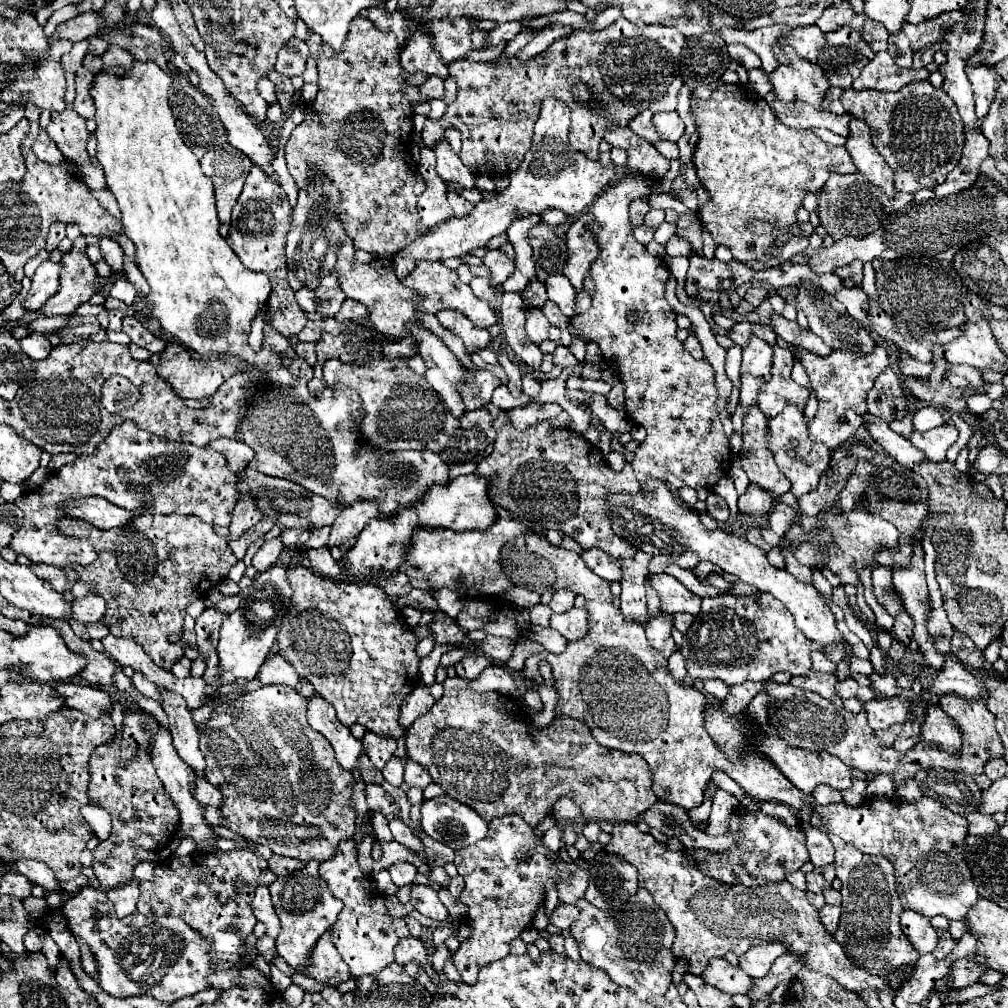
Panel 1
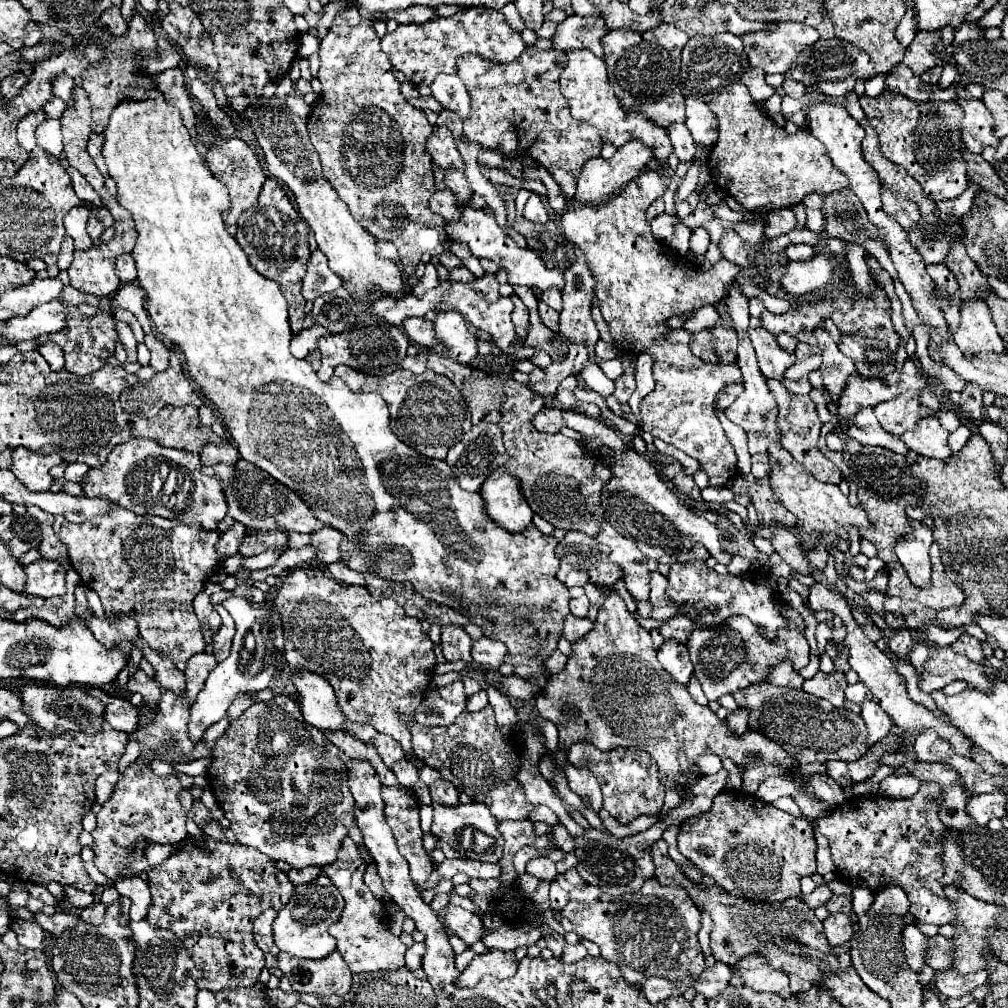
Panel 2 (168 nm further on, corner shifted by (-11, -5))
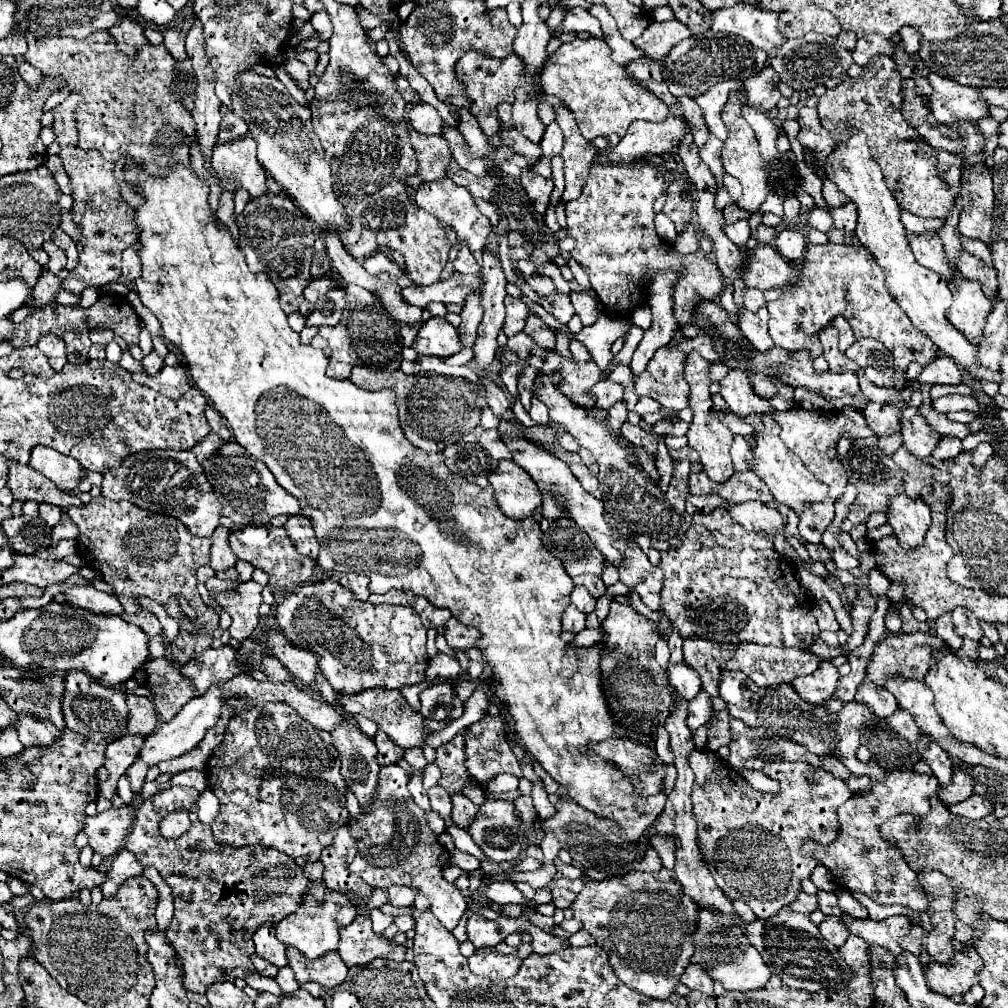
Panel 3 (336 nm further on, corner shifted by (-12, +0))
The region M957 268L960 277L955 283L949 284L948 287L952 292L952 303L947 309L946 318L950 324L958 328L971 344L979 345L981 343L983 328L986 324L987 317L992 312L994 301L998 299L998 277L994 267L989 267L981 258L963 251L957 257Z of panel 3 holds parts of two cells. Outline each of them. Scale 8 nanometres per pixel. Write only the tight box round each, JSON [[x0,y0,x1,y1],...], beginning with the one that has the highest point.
[[956,251,998,302],[947,276,994,345]]

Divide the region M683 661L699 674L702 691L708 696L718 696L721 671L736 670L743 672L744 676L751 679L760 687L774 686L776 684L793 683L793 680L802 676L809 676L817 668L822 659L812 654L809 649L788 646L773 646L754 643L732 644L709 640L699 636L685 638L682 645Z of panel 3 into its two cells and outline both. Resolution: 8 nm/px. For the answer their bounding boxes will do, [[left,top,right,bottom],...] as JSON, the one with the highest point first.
[[683,635,738,696],[723,643,822,687]]

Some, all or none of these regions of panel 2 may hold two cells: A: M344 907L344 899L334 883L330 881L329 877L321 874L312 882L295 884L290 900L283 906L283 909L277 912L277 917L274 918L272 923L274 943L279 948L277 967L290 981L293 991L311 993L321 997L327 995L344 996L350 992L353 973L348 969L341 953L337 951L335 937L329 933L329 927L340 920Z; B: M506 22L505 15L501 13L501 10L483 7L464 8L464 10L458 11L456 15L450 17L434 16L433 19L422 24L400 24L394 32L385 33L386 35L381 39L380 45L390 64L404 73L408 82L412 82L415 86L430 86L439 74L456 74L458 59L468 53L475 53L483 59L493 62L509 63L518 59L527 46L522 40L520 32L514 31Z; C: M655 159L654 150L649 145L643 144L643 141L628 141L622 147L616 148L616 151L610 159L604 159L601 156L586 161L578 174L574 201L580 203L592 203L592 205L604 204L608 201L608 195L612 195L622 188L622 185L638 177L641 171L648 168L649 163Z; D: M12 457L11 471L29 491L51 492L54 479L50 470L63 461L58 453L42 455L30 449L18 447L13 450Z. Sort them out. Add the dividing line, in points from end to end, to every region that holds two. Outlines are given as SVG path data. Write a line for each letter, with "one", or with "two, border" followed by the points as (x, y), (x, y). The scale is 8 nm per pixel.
A: two, border (336, 950), (318, 959), (298, 957), (282, 950), (279, 951)
B: one
C: one
D: one

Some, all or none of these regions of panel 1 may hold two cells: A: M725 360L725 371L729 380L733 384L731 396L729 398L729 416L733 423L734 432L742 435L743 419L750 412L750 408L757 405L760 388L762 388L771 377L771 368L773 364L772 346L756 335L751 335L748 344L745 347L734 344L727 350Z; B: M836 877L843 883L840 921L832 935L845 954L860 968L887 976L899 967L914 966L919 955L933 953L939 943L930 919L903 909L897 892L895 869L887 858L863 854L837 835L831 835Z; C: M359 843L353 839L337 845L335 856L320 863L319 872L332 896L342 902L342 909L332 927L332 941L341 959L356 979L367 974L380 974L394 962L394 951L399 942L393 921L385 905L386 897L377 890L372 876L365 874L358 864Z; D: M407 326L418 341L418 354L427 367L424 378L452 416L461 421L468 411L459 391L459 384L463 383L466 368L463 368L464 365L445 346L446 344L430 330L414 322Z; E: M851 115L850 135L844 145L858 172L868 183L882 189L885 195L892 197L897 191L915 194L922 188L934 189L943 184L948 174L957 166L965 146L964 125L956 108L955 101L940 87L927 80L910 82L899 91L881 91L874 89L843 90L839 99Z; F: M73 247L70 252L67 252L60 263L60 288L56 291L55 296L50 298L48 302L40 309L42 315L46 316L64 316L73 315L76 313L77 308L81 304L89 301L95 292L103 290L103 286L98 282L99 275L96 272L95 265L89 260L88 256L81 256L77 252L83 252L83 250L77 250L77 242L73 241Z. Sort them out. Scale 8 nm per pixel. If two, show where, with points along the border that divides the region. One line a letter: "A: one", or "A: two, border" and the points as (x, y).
A: two, border (744, 347), (739, 364), (740, 393), (736, 408), (730, 417)
B: two, border (904, 909), (899, 916), (900, 928), (903, 935), (919, 954)
C: one
D: one
E: two, border (851, 115), (861, 118), (871, 130), (874, 147), (891, 169), (893, 186), (898, 190)
F: one

